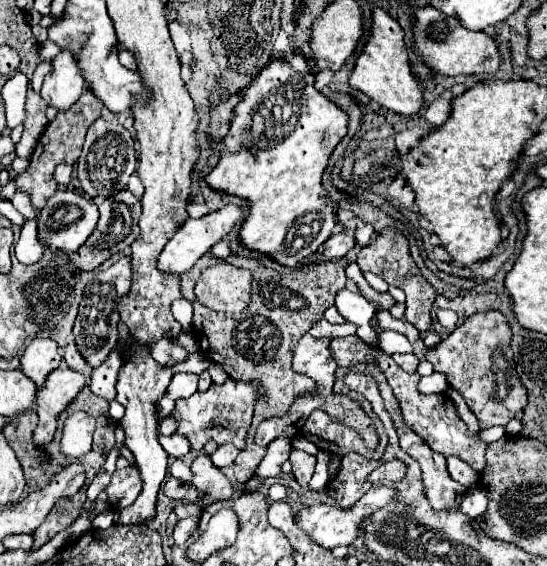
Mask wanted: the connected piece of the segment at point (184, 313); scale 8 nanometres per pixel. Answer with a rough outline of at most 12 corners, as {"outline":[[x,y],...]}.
{"outline":[[182,298],[171,305],[184,332],[192,328],[193,307]]}

